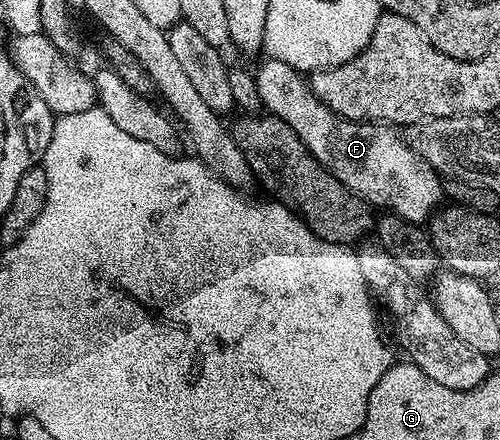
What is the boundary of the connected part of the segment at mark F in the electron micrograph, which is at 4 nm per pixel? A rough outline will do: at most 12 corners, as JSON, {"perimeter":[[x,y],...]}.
{"perimeter":[[287,62],[261,107],[366,204],[424,225],[443,180],[392,124],[344,120]]}

